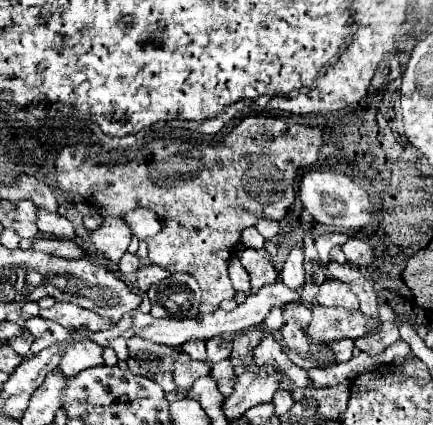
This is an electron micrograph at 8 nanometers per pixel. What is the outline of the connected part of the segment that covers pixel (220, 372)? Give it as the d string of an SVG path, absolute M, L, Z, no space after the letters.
M224 359L224 361L220 361L220 363L214 363L210 373L212 373L212 377L214 377L214 379L230 377L230 375L232 375L232 363L230 363L230 359Z

